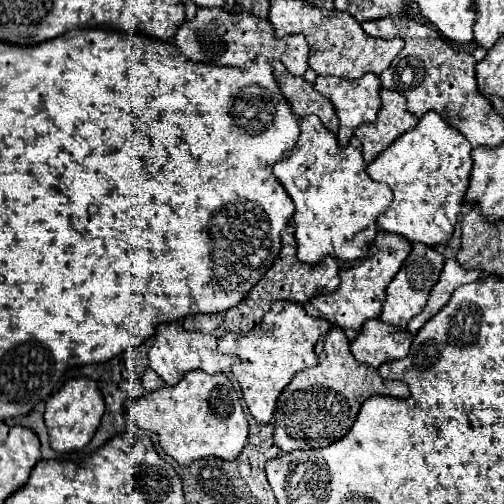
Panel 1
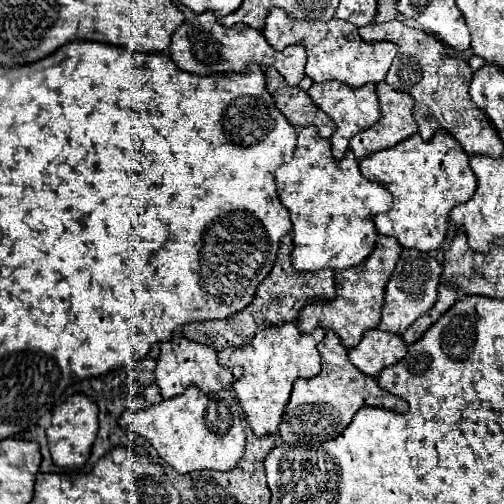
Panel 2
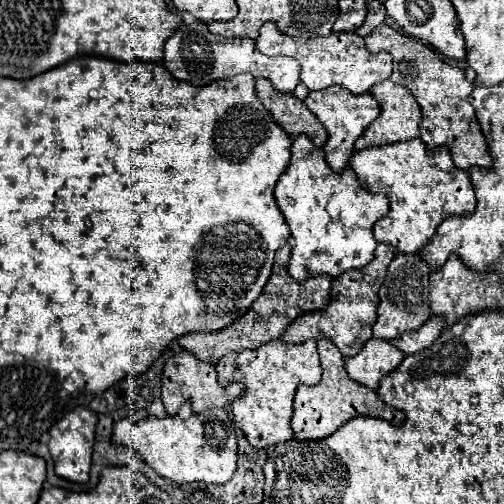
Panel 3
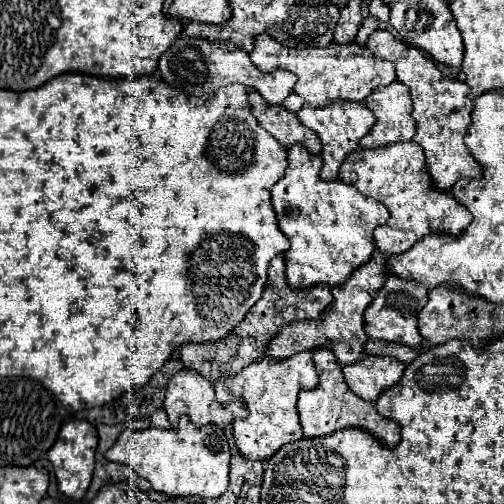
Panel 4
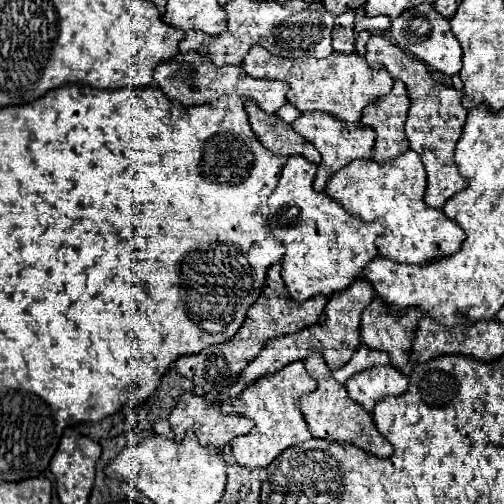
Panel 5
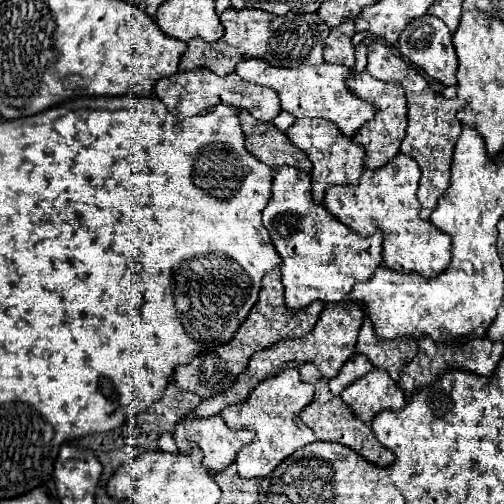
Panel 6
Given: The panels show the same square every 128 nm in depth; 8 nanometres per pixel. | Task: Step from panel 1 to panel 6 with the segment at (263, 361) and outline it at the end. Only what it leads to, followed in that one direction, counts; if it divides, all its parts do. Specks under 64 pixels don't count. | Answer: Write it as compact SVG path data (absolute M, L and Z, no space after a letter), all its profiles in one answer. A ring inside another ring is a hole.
M296 368L284 370L264 382L260 382L248 396L246 402L228 406L220 416L232 430L254 430L256 436L250 444L246 444L238 456L238 474L242 478L264 478L274 472L274 468L292 456L298 448L310 444L316 440L314 432L304 426L304 422L298 418L300 410L312 402L314 390L312 384L306 384L300 380L300 374Z

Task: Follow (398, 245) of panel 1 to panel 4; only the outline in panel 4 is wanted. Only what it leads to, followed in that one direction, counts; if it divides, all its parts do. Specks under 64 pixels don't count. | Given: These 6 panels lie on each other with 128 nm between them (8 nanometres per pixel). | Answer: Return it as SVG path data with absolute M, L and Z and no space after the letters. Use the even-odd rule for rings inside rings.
M376 252L372 256L372 260L364 266L360 266L356 272L352 272L352 276L344 284L338 284L336 288L332 288L334 300L332 300L330 308L326 310L326 316L322 316L318 320L300 320L300 322L284 326L270 340L266 356L272 358L272 360L282 360L282 358L290 358L290 356L294 356L298 352L304 352L304 350L328 348L328 350L334 352L336 362L342 364L342 366L348 366L348 364L354 364L356 360L360 360L362 352L364 352L364 342L366 342L364 310L370 306L378 288L386 280L384 260L386 260L386 256Z

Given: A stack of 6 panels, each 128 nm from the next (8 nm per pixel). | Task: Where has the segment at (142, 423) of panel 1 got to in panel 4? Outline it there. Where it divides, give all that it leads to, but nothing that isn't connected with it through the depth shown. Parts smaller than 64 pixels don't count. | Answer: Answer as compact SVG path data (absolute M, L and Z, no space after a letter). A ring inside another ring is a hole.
M182 416L176 430L126 430L118 442L106 452L106 460L126 464L130 470L146 478L156 492L166 496L202 496L216 498L226 492L228 468L230 468L230 448L224 430L216 426L194 428L194 424Z

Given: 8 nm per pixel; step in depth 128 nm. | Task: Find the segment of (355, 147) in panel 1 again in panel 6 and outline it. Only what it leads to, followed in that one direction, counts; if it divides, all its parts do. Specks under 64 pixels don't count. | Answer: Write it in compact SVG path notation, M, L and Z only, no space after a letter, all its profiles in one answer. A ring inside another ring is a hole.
M284 166L278 170L278 174L274 174L272 196L262 212L262 222L270 232L272 246L282 258L280 272L282 272L284 300L286 300L286 308L290 310L306 308L314 300L320 300L324 304L344 302L356 282L364 282L372 278L372 272L376 272L376 268L382 266L382 234L376 232L374 236L362 238L350 232L350 228L344 226L340 220L332 218L332 214L324 206L316 206L310 194L310 174L298 172L298 168Z

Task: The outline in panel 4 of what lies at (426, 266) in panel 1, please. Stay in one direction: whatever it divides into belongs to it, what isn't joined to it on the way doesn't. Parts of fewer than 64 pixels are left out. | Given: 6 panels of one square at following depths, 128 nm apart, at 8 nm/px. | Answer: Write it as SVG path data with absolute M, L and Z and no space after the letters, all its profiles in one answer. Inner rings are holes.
M386 276L384 286L378 290L378 296L364 312L364 332L368 338L378 338L410 348L422 348L424 338L418 334L418 312L428 302L428 290L416 282L406 282L396 276Z

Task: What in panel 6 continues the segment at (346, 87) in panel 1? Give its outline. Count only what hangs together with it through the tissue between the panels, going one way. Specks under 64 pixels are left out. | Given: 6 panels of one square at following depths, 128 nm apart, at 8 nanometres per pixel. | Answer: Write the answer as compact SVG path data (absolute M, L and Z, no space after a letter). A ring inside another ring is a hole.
M296 120L288 130L286 130L288 140L300 148L304 154L308 154L312 162L312 198L316 204L322 204L324 192L328 186L348 186L348 184L358 184L360 174L364 172L362 160L364 152L354 144L350 138L340 134L336 126L328 120Z

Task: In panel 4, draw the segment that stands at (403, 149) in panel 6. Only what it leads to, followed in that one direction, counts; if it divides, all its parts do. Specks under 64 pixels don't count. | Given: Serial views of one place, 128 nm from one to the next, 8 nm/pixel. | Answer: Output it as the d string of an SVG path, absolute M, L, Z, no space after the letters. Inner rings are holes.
M388 30L372 32L368 36L366 46L368 50L372 50L376 58L394 62L396 80L404 82L412 92L412 102L414 102L412 118L416 122L414 142L420 144L420 148L424 150L426 168L434 180L434 188L438 192L448 192L460 178L480 178L482 168L468 154L464 144L464 136L470 126L470 112L472 112L472 100L468 98L470 92L468 84L442 76L436 64L422 50L398 42Z

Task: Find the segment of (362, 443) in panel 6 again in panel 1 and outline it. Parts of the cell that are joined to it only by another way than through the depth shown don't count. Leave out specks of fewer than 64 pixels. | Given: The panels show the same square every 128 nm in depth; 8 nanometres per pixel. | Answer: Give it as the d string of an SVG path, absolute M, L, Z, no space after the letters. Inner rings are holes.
M338 326L320 336L320 340L316 342L316 356L320 360L318 366L298 372L278 398L278 406L274 412L274 442L284 452L318 448L318 436L326 430L330 434L334 432L336 438L346 436L356 420L362 402L370 396L410 396L410 390L404 382L384 380L374 368L358 362L350 352L350 342L344 330Z

